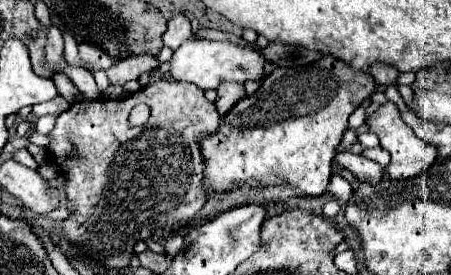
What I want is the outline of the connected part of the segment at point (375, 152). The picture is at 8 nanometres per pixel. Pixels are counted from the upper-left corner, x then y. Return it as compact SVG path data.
M377 145L377 147L371 147L371 149L365 149L363 155L365 155L367 159L371 159L371 161L377 161L383 169L385 169L387 163L389 163L389 153L387 153L385 149L381 149L379 145Z

